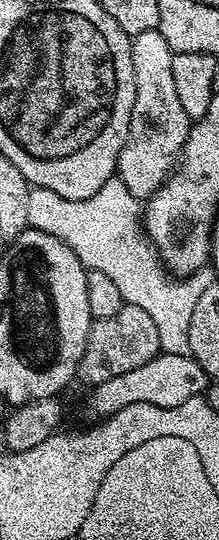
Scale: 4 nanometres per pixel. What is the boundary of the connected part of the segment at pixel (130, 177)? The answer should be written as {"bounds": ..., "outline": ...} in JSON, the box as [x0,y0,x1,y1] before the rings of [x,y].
{"bounds":[117,29,193,201],"outline":[[[157,29],[141,33],[131,40],[135,96],[129,137],[119,154],[117,176],[138,201],[150,199],[151,194],[167,180],[191,131],[193,121],[186,115],[173,82],[172,54],[169,45],[165,45],[165,37],[161,37]]]}

